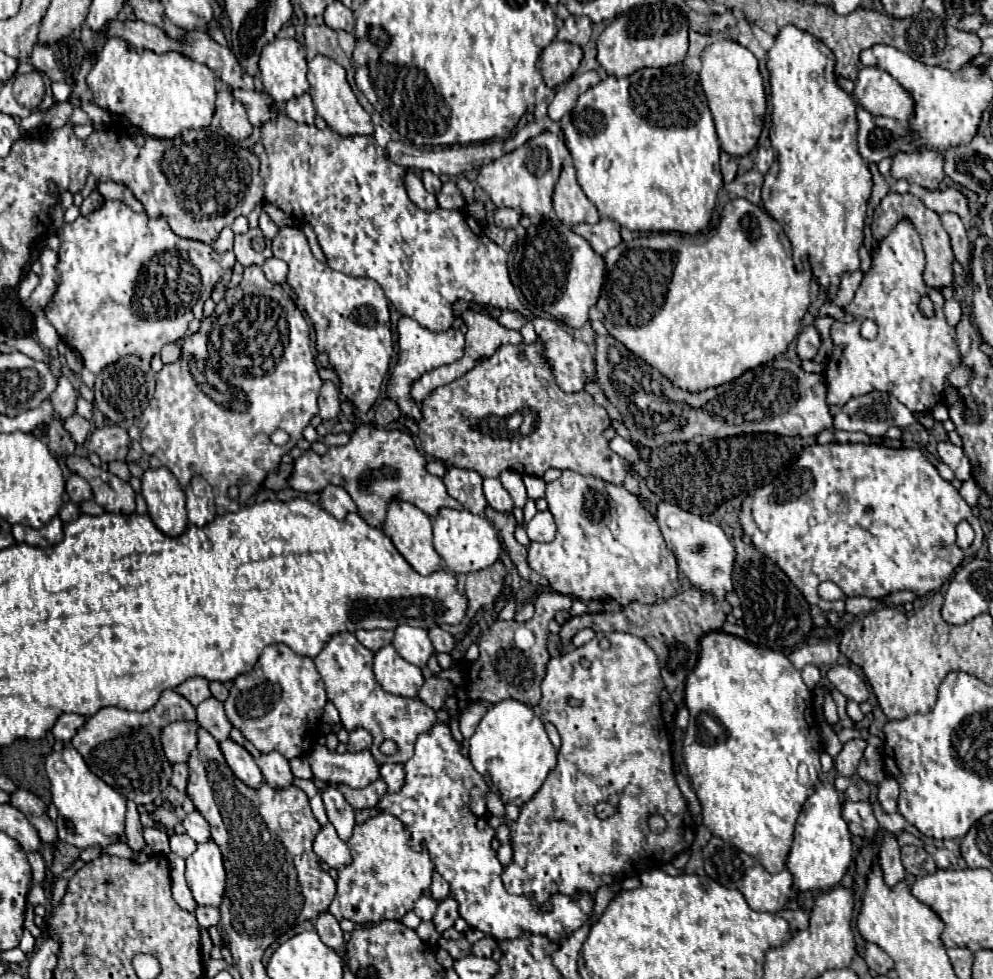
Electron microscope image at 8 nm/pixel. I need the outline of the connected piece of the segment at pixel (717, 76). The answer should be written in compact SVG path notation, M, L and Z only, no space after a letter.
M720 40L704 48L700 82L714 116L720 146L730 156L746 156L758 142L766 114L766 94L758 60L750 50L732 40Z

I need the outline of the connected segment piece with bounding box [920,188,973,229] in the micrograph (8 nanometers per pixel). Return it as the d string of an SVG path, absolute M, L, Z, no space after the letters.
M946 188L946 190L926 190L920 196L922 204L930 210L934 210L936 214L944 214L944 212L954 212L958 214L963 221L966 229L972 227L973 221L969 212L968 198L958 192L956 188Z

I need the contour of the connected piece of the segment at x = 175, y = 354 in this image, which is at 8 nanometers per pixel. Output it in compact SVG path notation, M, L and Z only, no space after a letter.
M166 344L166 346L162 348L160 356L162 356L162 362L164 362L164 364L176 362L176 360L180 358L180 348L178 348L178 344Z

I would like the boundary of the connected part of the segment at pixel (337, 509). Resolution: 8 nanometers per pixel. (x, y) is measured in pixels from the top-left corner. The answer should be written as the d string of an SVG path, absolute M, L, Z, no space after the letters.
M332 484L320 492L320 506L330 512L336 520L344 520L350 512L356 512L356 504L348 496L348 492Z

